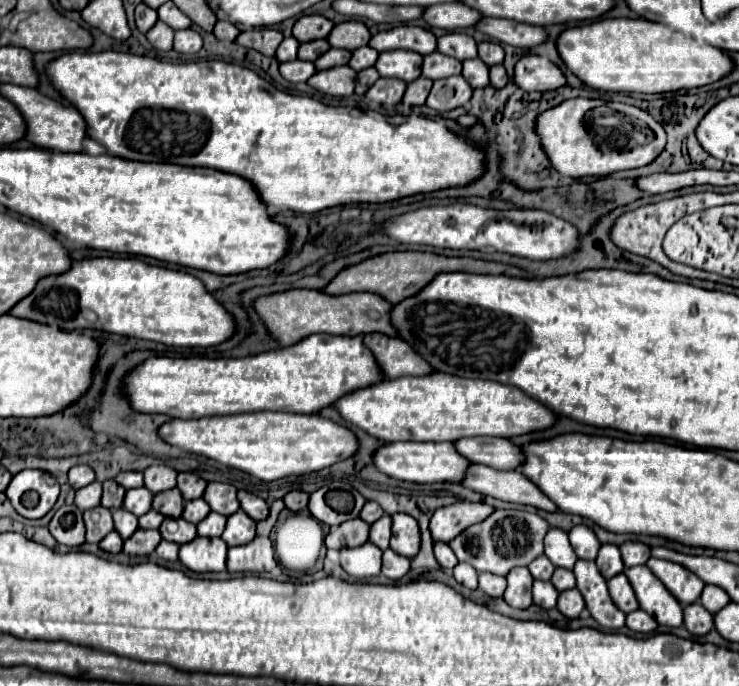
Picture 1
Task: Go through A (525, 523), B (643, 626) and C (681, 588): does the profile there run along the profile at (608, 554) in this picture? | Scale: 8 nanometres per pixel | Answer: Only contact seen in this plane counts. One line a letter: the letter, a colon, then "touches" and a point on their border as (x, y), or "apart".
A: apart
B: apart
C: apart

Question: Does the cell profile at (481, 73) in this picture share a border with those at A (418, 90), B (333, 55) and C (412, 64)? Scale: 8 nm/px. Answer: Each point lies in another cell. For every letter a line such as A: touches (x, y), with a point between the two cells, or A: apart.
A: apart
B: apart
C: apart

